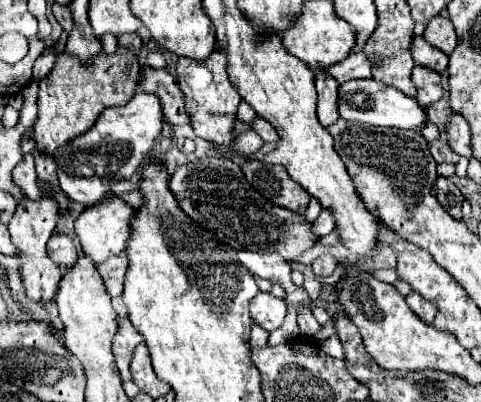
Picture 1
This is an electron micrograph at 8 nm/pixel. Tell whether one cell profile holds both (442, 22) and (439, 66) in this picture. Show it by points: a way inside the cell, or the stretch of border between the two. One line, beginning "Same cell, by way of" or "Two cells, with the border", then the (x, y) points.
Two cells, with the border (423, 36), (431, 45), (433, 45), (433, 47), (440, 49), (443, 53), (445, 53), (445, 55), (449, 56)

